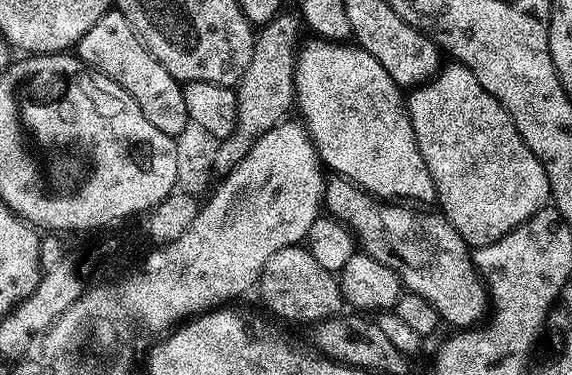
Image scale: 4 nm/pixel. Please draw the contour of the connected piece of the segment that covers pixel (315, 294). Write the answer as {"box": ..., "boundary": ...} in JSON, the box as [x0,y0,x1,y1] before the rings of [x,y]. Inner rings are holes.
{"box":[258,246,346,325],"boundary":[[[307,246],[283,247],[264,265],[260,274],[258,292],[260,299],[280,319],[289,319],[292,323],[314,325],[322,319],[336,317],[345,310],[346,304],[340,293],[337,276],[322,269],[314,257],[310,257]]]}

